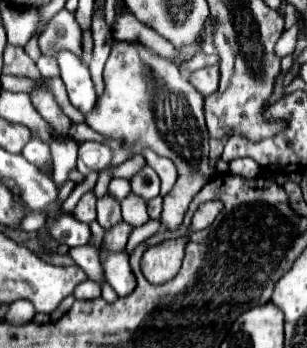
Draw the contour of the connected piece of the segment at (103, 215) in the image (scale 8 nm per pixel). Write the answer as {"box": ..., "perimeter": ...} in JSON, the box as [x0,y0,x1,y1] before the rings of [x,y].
{"box":[98,194,120,228],"perimeter":[[[104,194],[100,200],[98,200],[98,222],[104,226],[104,228],[112,228],[114,224],[120,222],[120,202],[112,196],[112,194]]]}

